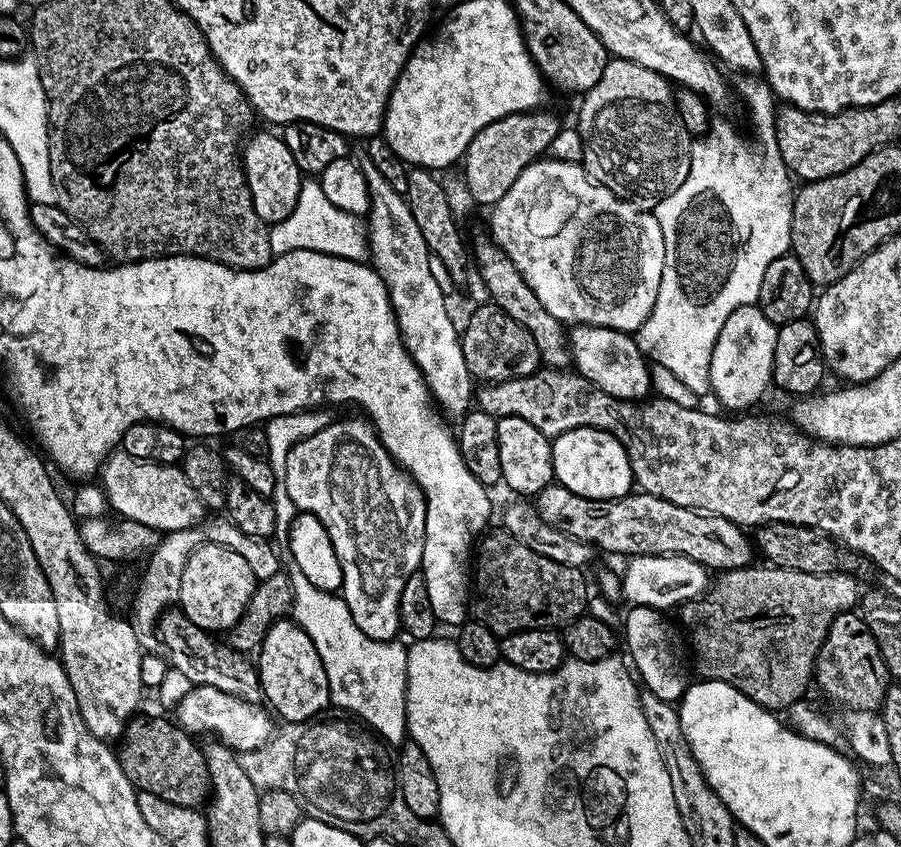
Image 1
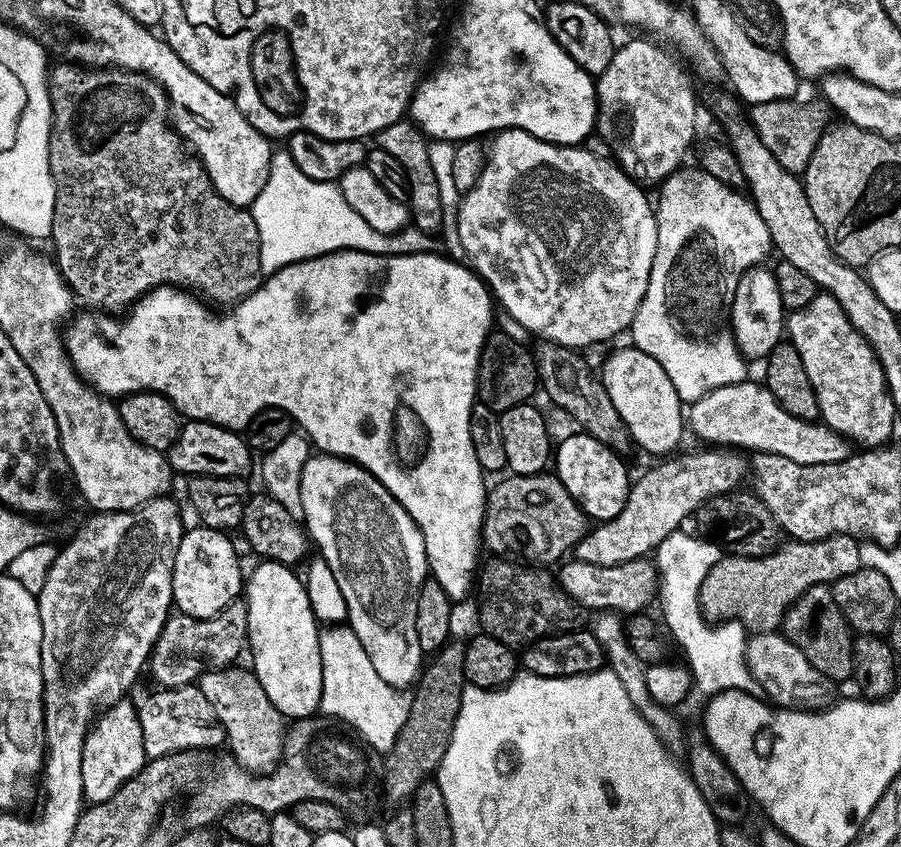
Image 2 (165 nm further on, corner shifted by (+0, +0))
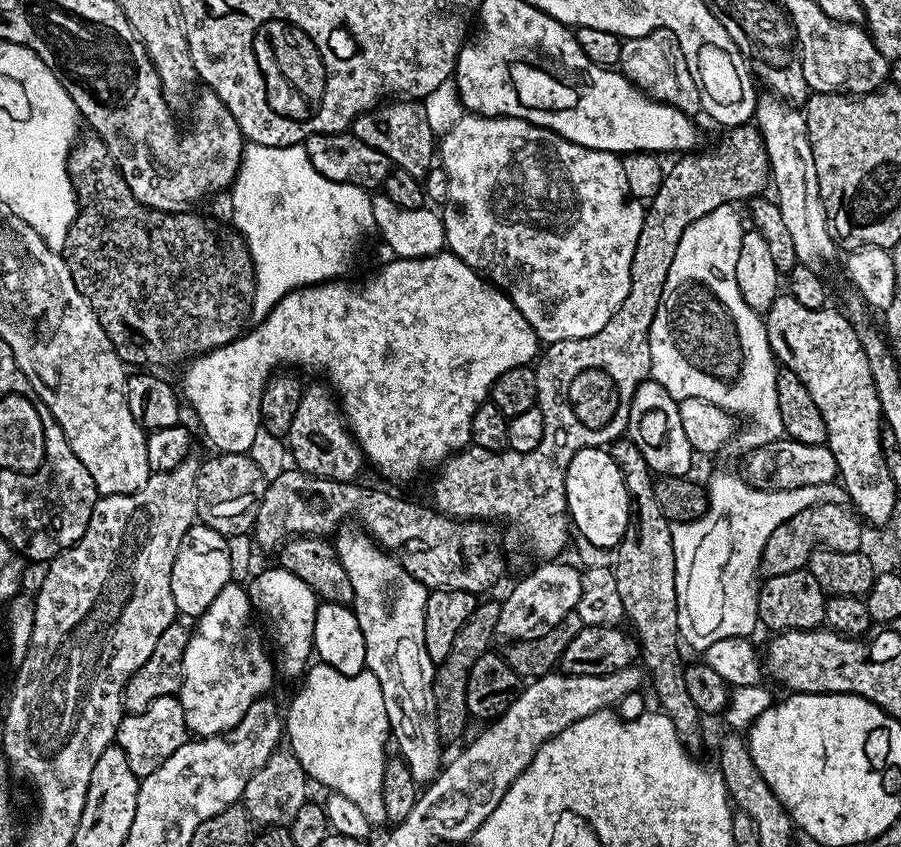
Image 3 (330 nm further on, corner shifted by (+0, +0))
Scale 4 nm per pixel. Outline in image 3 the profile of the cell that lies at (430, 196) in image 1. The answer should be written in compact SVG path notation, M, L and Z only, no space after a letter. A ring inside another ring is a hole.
M389 99L359 116L352 124L350 132L362 142L366 142L366 146L382 150L382 154L386 154L390 163L414 174L416 180L423 181L434 167L434 157L438 152L438 136L430 130L426 110L420 100Z

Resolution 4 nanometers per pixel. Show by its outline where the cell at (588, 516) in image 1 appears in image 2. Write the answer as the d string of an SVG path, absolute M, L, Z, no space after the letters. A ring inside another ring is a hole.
M541 474L539 476L505 475L496 484L496 488L489 487L484 502L484 530L482 544L492 554L508 554L511 548L524 552L523 559L532 566L552 566L565 559L564 552L571 553L577 542L590 531L589 517L585 516L575 498L573 498L560 477L555 474Z

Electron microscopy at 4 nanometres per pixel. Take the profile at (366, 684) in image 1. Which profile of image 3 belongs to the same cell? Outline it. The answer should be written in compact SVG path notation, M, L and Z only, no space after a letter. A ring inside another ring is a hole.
M316 662L305 671L302 677L300 689L296 692L296 697L292 700L292 705L286 708L286 744L293 754L298 758L298 762L304 767L304 775L309 781L325 784L325 789L340 792L346 798L350 798L350 802L354 802L358 806L358 810L362 810L362 814L366 814L369 822L376 822L382 816L382 801L380 798L380 778L382 775L382 755L380 756L380 724L386 721L386 702L382 698L382 686L378 686L378 678L374 678L374 674L367 670L359 672L356 676L347 676L346 674L338 674L338 670L334 670L330 666Z

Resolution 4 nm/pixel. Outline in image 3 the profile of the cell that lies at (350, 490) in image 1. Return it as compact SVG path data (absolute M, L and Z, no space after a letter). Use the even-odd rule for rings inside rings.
M341 527L335 533L334 547L352 587L354 611L358 626L362 626L362 638L366 638L366 668L378 678L378 686L382 686L386 724L392 727L392 736L400 747L399 755L410 766L416 781L431 782L442 767L442 737L440 727L436 725L432 685L436 665L430 654L426 654L424 641L429 589L407 571L397 557L396 561L387 556L366 533L348 527Z

